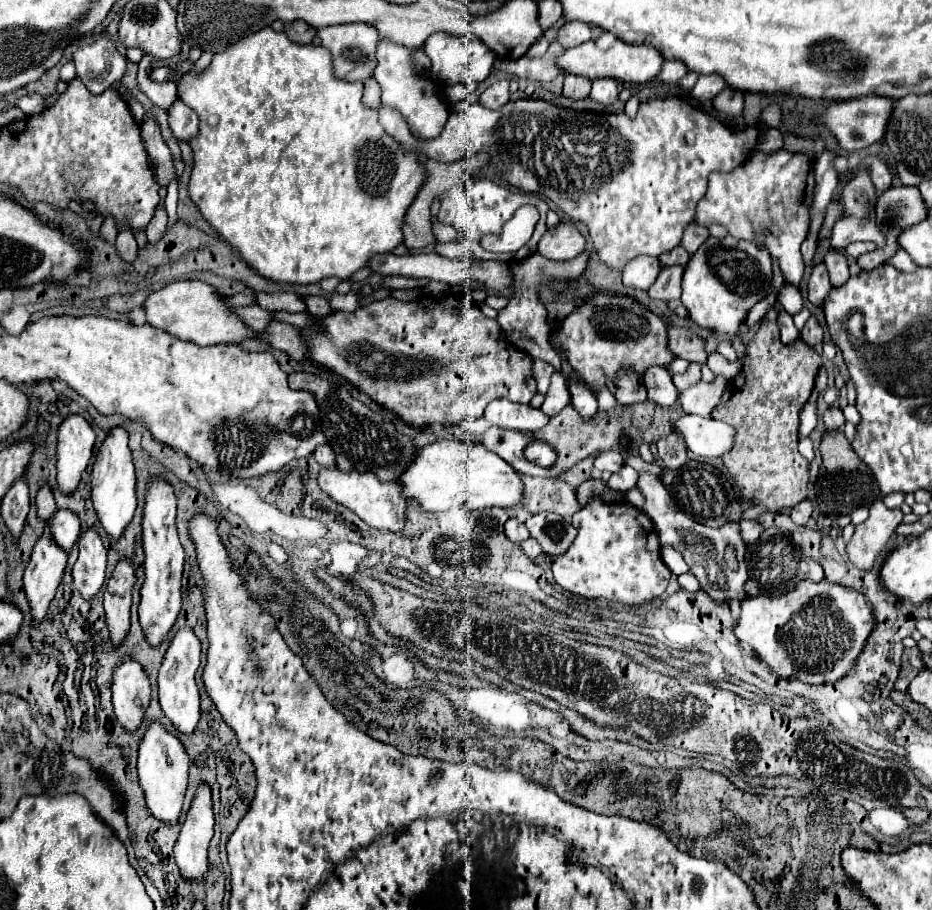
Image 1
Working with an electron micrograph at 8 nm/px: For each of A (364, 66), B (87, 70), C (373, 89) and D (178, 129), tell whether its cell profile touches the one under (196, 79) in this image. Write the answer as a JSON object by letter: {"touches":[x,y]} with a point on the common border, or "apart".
{"A":{"touches":[333,69]},"B":"apart","C":{"touches":[362,98]},"D":{"touches":[195,114]}}

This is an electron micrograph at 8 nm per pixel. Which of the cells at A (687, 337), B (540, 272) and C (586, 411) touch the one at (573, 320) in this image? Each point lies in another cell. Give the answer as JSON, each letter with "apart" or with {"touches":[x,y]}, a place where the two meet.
{"A":{"touches":[667,342]},"B":{"touches":[551,345]},"C":{"touches":[586,383]}}

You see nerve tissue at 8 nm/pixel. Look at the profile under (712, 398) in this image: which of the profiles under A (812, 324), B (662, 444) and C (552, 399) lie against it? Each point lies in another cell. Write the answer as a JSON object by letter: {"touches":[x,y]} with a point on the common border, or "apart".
{"A":"apart","B":"apart","C":"apart"}

